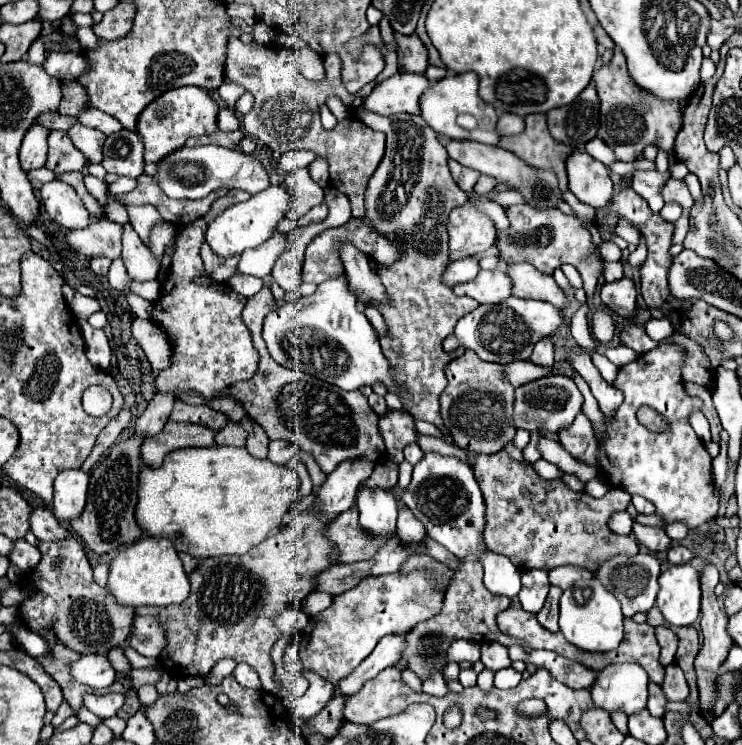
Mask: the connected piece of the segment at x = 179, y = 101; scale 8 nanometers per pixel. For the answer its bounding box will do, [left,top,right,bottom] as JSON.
[136,86,220,164]

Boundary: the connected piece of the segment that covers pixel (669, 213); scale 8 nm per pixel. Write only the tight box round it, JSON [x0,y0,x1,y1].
[660,204,682,222]

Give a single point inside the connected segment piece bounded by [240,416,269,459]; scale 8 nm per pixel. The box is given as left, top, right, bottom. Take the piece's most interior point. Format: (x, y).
(257, 442)

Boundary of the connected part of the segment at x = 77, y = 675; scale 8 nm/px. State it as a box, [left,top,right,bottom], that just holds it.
[72,654,116,690]

